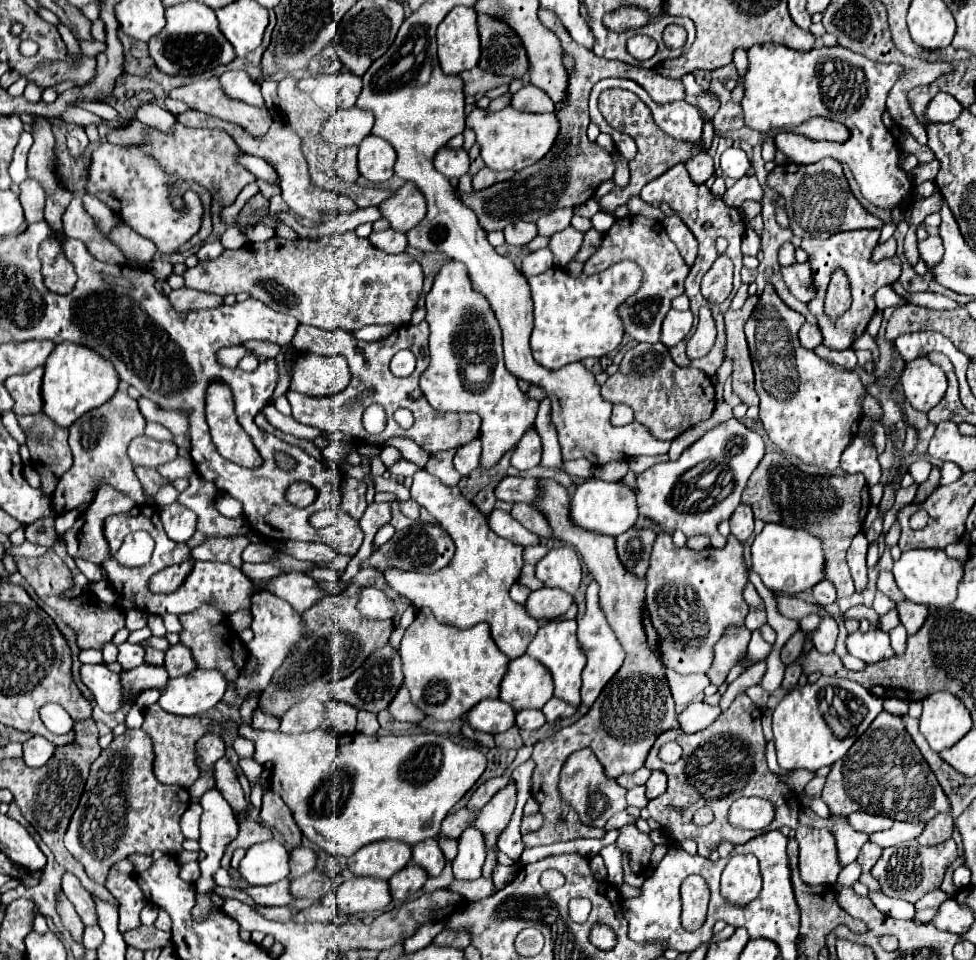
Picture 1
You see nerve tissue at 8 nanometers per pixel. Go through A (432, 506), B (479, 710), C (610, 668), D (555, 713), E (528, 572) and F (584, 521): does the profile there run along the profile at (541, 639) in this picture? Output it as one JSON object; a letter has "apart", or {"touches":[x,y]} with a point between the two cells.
{"A":{"touches":[533,638]},"B":"apart","C":{"touches":[585,660]},"D":{"touches":[565,702]},"E":"apart","F":"apart"}

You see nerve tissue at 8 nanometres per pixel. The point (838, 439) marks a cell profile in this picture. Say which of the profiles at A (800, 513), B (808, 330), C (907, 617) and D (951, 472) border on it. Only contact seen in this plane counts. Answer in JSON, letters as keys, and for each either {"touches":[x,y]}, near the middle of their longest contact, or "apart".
{"A":{"touches":[783,453]},"B":{"touches":[800,341]},"C":"apart","D":"apart"}

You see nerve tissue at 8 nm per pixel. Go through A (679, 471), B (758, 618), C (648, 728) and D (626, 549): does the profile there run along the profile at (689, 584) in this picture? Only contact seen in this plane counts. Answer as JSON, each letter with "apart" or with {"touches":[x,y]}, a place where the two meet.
{"A":{"touches":[721,546]},"B":{"touches":[746,617]},"C":{"touches":[645,594]},"D":{"touches":[649,556]}}

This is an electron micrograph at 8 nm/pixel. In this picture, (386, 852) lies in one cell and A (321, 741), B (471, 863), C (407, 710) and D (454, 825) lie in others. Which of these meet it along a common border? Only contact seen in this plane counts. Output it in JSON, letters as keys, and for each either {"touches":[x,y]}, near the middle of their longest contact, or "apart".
{"A":{"touches":[380,840]},"B":"apart","C":"apart","D":"apart"}

